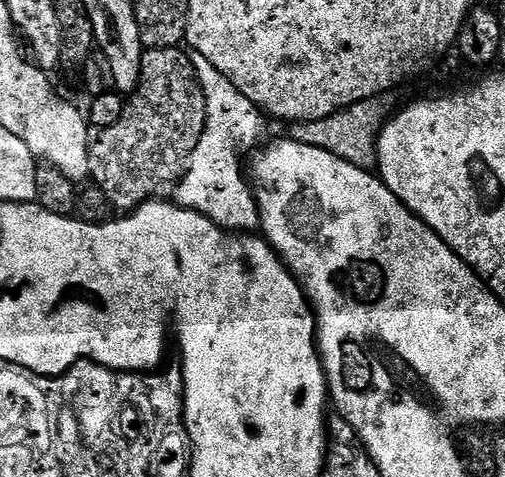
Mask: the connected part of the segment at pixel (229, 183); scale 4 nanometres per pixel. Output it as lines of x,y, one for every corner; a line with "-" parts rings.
191,52
190,57
195,76
205,94
207,121
203,127
201,138
193,150
187,171
175,185
173,200
180,208
188,208
209,218
217,227
228,233
247,234
259,228
259,207
255,204
255,193
245,175
245,160
243,164
242,158
239,157
239,144
258,142
259,135
263,132
264,117
261,115
260,109
256,108
253,102
249,102
249,98
245,98
245,94
241,94
241,90
237,90
237,86
233,86
233,82
225,74
221,74
221,70
217,70
217,66
213,66
213,62
209,62
196,52

